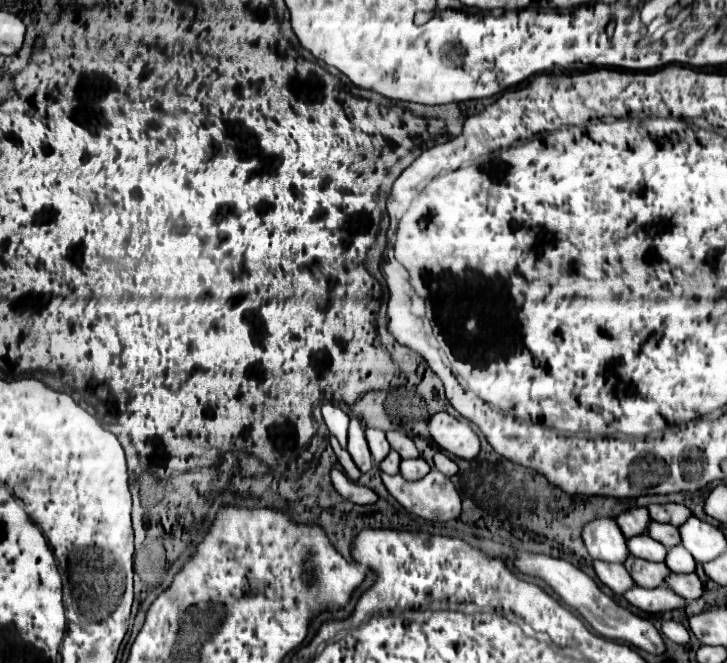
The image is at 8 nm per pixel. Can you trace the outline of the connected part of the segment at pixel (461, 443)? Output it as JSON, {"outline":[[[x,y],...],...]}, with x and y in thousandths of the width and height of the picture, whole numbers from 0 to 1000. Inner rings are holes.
{"outline":[[[602,621],[589,633],[591,661],[616,685],[638,694],[655,691],[660,682],[660,664],[641,633],[627,633],[613,621]]]}

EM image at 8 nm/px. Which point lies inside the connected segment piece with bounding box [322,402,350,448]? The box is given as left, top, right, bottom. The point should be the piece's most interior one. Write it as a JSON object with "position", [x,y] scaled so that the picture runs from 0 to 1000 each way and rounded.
{"position":[464,633]}

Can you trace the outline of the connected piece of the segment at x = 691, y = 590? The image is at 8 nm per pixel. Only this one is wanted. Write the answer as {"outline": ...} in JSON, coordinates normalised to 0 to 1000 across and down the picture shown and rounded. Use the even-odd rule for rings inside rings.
{"outline":[[[924,866],[916,872],[916,881],[930,893],[935,896],[938,902],[944,905],[960,905],[963,899],[968,899],[971,887],[966,884],[963,872],[957,866]]]}

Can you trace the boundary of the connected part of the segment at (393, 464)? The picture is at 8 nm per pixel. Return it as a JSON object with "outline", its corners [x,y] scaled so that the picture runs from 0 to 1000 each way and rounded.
{"outline":[[[536,679],[536,685],[523,697],[523,709],[528,712],[528,715],[536,715],[536,718],[542,718],[542,715],[547,715],[547,700],[550,700],[550,688],[542,682],[542,679]]]}

